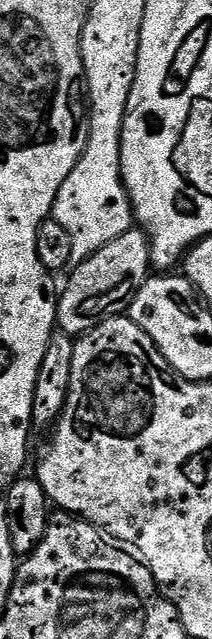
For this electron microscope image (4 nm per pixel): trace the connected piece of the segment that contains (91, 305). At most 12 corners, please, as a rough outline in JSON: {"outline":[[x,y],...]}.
{"outline":[[138,226],[74,265],[55,305],[82,338],[124,315],[152,268]]}

